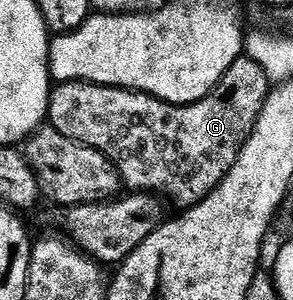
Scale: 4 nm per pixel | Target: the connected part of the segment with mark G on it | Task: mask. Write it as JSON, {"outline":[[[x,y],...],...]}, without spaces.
{"outline":[[[244,55],[234,61],[229,71],[225,71],[214,91],[192,105],[170,105],[148,93],[117,89],[114,85],[65,81],[52,88],[47,115],[50,128],[105,154],[114,163],[128,190],[162,195],[176,205],[176,210],[186,211],[197,202],[204,201],[223,182],[257,123],[268,92],[267,73],[254,59]]]}

